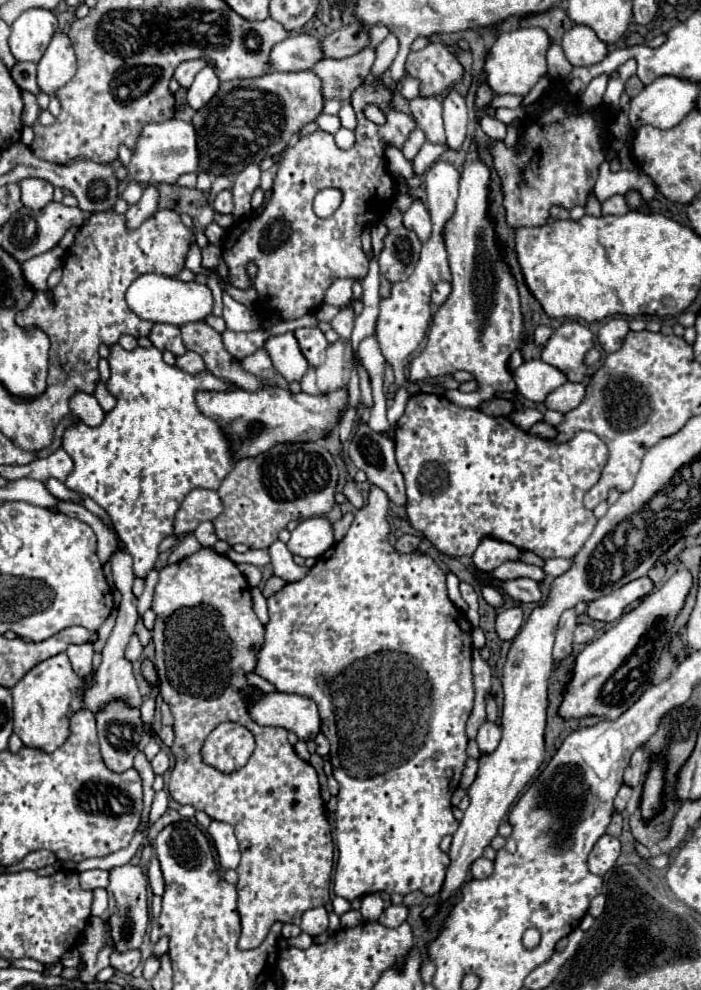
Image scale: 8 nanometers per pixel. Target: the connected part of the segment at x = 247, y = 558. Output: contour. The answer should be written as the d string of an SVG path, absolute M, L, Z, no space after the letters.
M234 549L228 551L228 557L234 563L252 563L256 567L264 567L270 563L270 553L268 549L256 549L256 551L246 551L246 553L236 553Z

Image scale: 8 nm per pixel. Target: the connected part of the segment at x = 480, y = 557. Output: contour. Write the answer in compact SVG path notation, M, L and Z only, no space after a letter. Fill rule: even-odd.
M482 539L476 553L472 555L472 561L474 565L484 571L484 573L490 573L494 571L498 565L502 565L504 561L518 561L520 559L520 549L510 545L510 543L502 543L502 541L496 541L496 539Z

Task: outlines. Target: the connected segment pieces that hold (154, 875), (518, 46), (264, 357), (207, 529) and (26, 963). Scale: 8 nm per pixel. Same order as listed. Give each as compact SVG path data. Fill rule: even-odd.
M152 857L152 859L150 859L150 867L148 867L148 881L150 881L152 893L154 893L154 895L162 895L162 891L164 891L164 879L162 879L160 865L158 865L158 859L156 859L156 857Z
M530 27L530 29L514 29L496 37L492 47L486 51L482 73L486 75L488 87L494 95L526 95L538 79L546 73L546 49L550 45L550 37L544 29Z
M258 349L254 355L242 359L240 363L242 363L242 367L246 371L250 371L252 375L256 375L260 379L270 379L276 373L274 367L272 367L272 361L270 361L270 357L268 357L268 353L264 349Z
M210 521L200 523L200 525L196 527L194 535L196 535L196 539L200 541L202 547L212 547L212 545L218 541L218 537L216 537L216 533L214 533L214 525L212 525Z
M23 958L12 961L12 966L16 968L23 968L37 972L43 972L45 966L40 962L32 959L32 958Z

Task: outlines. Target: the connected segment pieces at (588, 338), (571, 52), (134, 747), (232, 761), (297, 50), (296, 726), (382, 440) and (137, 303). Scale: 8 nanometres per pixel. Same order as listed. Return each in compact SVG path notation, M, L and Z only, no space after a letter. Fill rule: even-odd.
M568 321L550 337L542 349L542 361L560 369L568 381L580 383L586 377L584 357L594 345L594 335L578 321Z
M574 25L572 29L568 29L562 37L562 49L566 53L566 59L576 65L596 65L600 63L608 49L606 45L596 37L596 33L586 27L586 25Z
M116 701L108 703L96 715L100 751L106 767L114 773L124 773L132 767L138 753L138 743L144 735L140 711Z
M220 723L204 741L202 761L222 773L242 769L254 753L254 735L240 723Z
M298 33L274 45L270 55L270 69L286 73L306 71L312 69L314 63L318 63L320 59L324 59L320 41L308 33Z
M262 693L250 715L260 725L274 725L294 731L302 741L310 741L320 733L320 715L312 699L286 693Z
M360 423L354 437L350 439L348 455L352 463L366 473L372 485L388 493L392 503L406 503L404 479L394 459L394 441L374 433L366 423Z
M156 273L140 275L126 291L128 307L142 319L148 319L152 323L170 323L176 327L182 327L192 321L204 321L212 313L212 293L206 285L200 285L196 281L184 283L176 277L164 277Z

